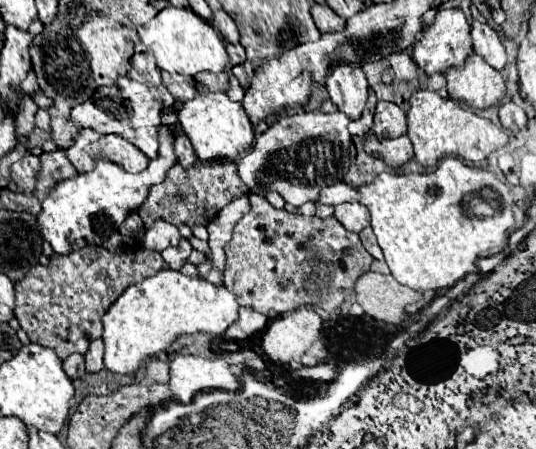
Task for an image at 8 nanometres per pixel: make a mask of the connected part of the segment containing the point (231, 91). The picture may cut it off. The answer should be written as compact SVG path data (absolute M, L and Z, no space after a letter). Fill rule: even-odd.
M228 73L228 79L230 79L230 87L228 87L228 97L232 99L232 101L240 101L242 97L244 97L244 89L242 89L242 85L238 83L238 79L232 75L232 73Z

